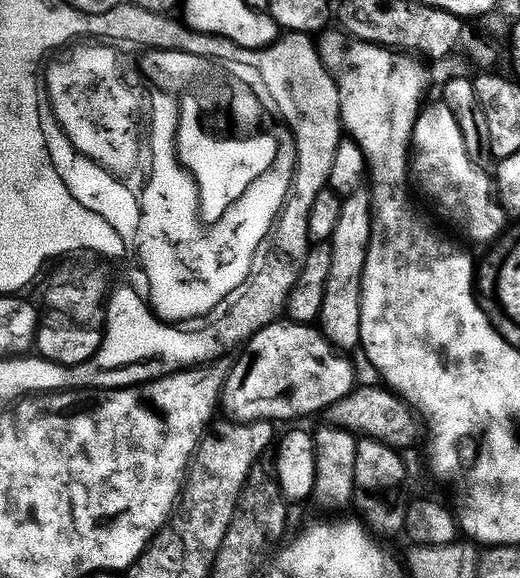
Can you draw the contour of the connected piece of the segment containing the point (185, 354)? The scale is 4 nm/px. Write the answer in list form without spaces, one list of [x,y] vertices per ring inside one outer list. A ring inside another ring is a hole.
[[[294,32],[281,35],[280,48],[275,48],[273,44],[269,45],[272,52],[267,48],[261,49],[264,56],[248,56],[250,49],[244,52],[244,60],[256,60],[260,64],[256,72],[262,68],[264,70],[258,76],[268,76],[268,83],[272,84],[272,91],[276,96],[280,96],[280,102],[275,106],[279,114],[288,119],[288,124],[296,134],[296,184],[294,180],[294,193],[287,199],[283,205],[278,232],[280,228],[280,246],[278,252],[280,256],[272,256],[268,260],[268,280],[259,274],[249,276],[247,287],[234,290],[232,294],[210,314],[210,322],[206,330],[200,333],[181,333],[171,329],[164,329],[161,325],[155,323],[151,316],[148,316],[146,304],[140,304],[136,300],[136,385],[147,384],[150,380],[161,380],[163,376],[173,376],[176,372],[186,372],[199,369],[201,366],[211,365],[213,362],[227,357],[231,348],[236,348],[249,341],[256,332],[256,323],[264,312],[266,306],[264,300],[276,304],[285,299],[296,287],[300,272],[304,269],[304,263],[308,258],[310,251],[310,241],[308,227],[310,226],[311,212],[314,210],[315,199],[318,198],[330,182],[332,177],[332,164],[336,161],[337,152],[341,151],[340,136],[342,137],[342,125],[340,123],[340,93],[341,89],[336,88],[336,80],[333,73],[324,63],[317,45],[311,44],[309,37],[303,32]],[[251,288],[261,288],[260,292],[250,292]]]

